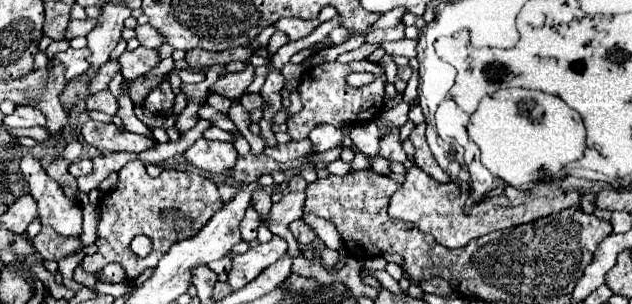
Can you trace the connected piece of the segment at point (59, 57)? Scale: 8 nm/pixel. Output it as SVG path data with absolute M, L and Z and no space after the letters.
M67 49L63 53L55 53L53 59L49 61L61 63L65 67L65 79L71 79L87 69L87 57L89 57L87 49Z

